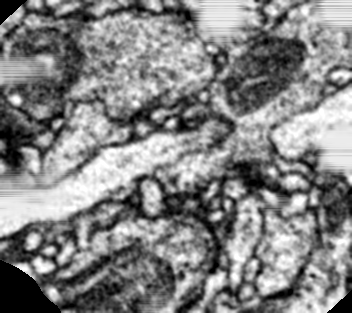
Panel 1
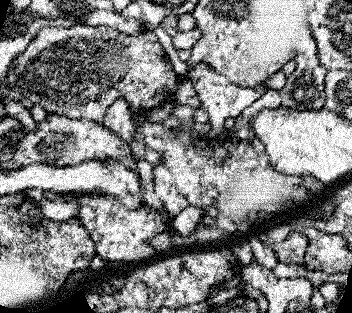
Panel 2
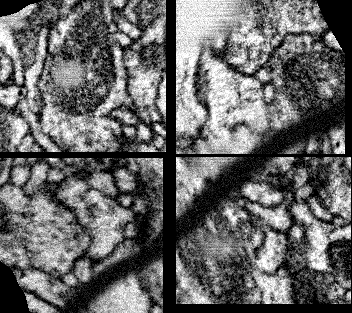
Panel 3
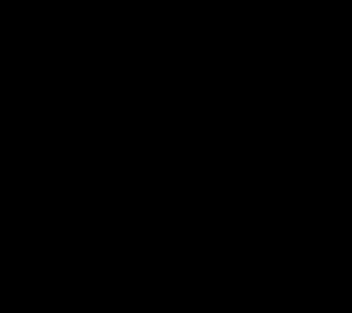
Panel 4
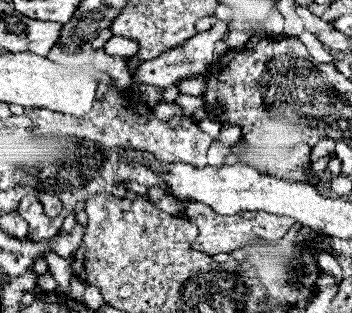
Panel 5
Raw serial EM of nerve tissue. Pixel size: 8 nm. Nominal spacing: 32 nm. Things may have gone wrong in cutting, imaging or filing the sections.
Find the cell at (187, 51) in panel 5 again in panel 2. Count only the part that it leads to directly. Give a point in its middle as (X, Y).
(220, 99)

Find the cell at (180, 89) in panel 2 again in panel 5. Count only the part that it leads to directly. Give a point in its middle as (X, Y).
(194, 86)

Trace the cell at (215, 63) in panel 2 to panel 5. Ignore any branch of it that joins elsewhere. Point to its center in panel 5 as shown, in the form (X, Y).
(163, 20)

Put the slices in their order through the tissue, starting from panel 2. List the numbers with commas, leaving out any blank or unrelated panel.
2, 3, 5, 1

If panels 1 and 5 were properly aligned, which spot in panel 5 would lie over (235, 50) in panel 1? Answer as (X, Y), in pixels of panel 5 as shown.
(67, 197)

